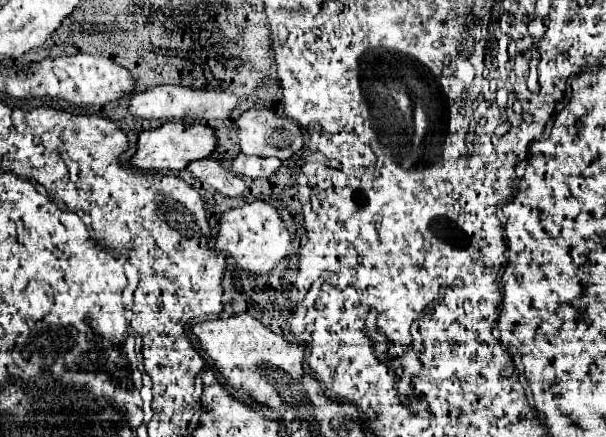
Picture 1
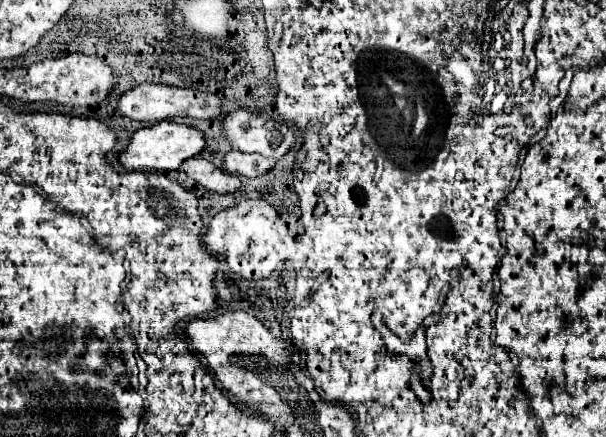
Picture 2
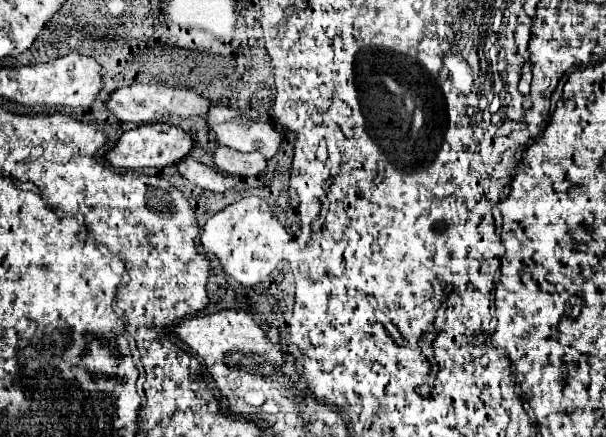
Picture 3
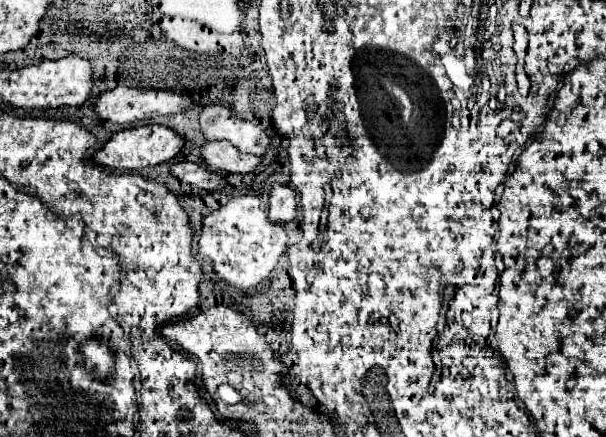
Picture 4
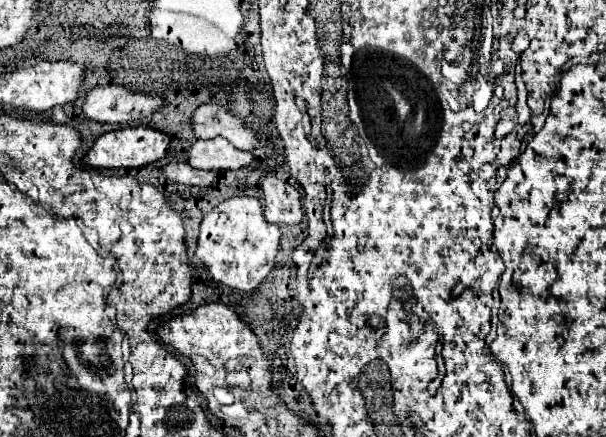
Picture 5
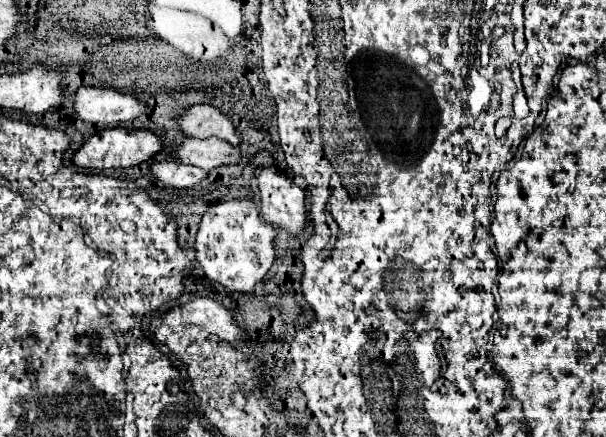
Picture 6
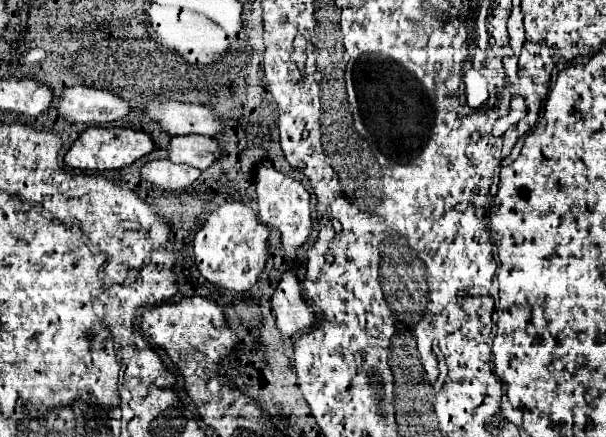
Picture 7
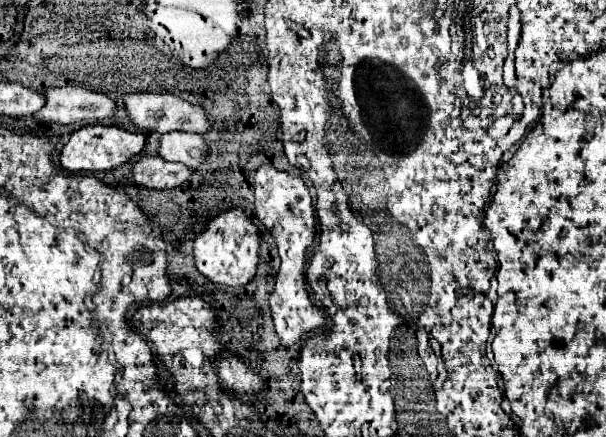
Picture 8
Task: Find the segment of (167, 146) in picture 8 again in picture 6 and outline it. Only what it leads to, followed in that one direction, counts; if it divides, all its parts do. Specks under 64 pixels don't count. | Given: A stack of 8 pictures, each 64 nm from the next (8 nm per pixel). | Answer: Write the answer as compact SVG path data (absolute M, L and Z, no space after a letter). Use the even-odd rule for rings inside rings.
M186 138L178 150L176 150L178 162L182 164L190 164L190 166L198 166L206 172L218 168L218 166L226 166L226 164L238 164L242 154L238 148L234 148L230 142L222 140L222 138L204 138L204 140L196 140L196 138Z

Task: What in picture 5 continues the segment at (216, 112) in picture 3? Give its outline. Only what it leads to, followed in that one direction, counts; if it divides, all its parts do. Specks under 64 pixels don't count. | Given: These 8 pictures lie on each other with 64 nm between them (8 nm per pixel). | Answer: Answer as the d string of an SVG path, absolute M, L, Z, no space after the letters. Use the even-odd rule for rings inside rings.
M204 104L194 112L192 126L196 132L196 138L200 140L210 140L216 136L222 136L230 140L238 150L252 152L260 146L260 140L256 132L246 126L240 118L224 110L222 106L216 104Z

